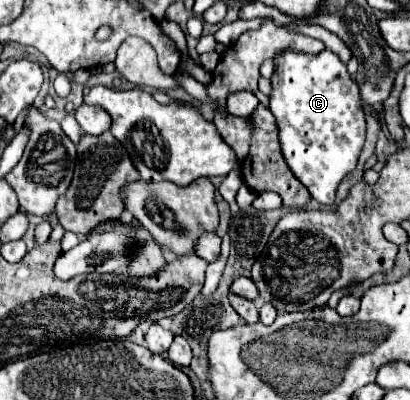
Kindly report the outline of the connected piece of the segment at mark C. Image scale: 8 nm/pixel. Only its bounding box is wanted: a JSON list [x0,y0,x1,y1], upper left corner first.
[269,49,365,207]

